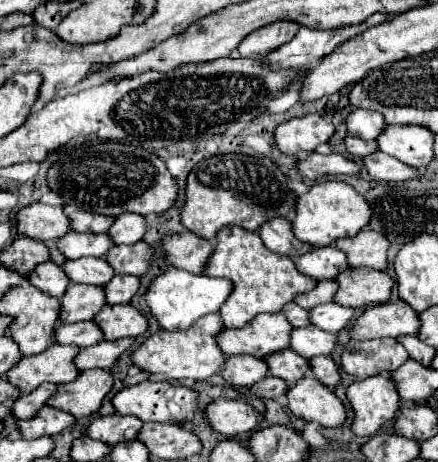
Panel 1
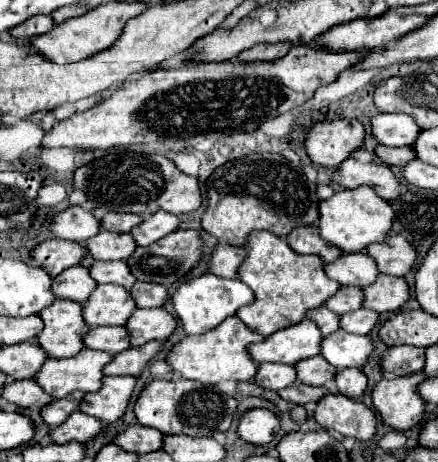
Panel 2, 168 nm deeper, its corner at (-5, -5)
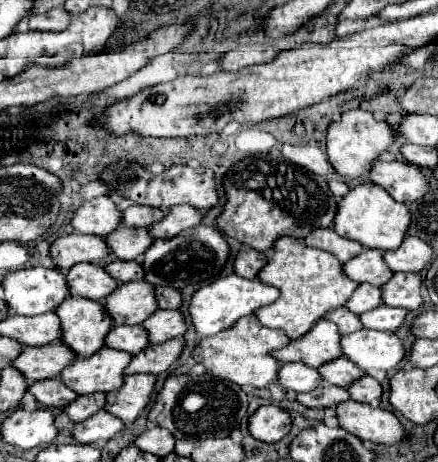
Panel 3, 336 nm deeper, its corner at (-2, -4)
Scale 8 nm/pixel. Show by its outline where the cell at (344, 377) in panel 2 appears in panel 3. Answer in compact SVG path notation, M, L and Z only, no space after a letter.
M365 374L363 378L359 378L359 380L355 380L349 388L347 388L347 392L349 392L349 396L355 400L355 402L367 402L367 404L371 404L371 402L377 402L379 398L381 398L381 384L373 378L373 376L369 376L369 374Z

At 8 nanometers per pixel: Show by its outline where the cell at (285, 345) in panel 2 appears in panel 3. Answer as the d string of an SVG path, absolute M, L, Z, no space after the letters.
M319 320L307 334L291 340L289 346L273 350L271 356L279 362L301 362L305 366L319 368L321 364L341 356L339 338L341 336L333 322Z

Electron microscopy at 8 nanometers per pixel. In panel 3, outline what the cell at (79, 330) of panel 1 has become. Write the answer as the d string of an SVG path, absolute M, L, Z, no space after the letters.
M113 326L105 336L105 346L129 354L141 352L149 344L143 326Z

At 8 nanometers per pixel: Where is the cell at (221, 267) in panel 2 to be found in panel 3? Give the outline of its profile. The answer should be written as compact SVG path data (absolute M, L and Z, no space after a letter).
M241 248L233 260L233 272L243 278L253 280L265 262L267 260L263 252L257 252L253 248Z

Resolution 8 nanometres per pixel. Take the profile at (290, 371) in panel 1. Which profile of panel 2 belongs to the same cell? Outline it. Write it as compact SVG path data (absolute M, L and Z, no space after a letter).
M312 357L312 359L304 359L296 365L298 371L298 381L308 383L308 385L324 385L326 381L336 377L336 367L332 367L324 357Z

